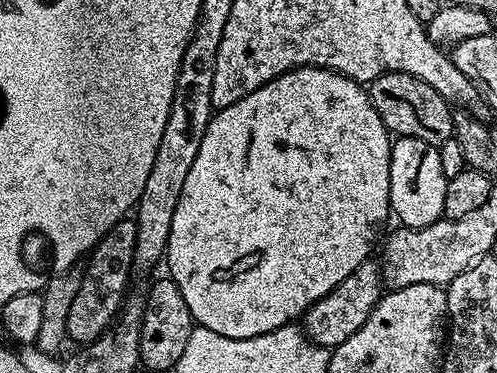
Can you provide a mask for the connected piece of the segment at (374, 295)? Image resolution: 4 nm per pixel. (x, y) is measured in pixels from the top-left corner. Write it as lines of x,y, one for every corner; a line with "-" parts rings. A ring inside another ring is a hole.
373,258
365,259
355,271
344,277
344,281
340,281
340,285
336,285
336,289
332,289
332,293
306,310
304,330
307,337
316,345
327,349
340,346
348,341
348,337
352,337
352,333
356,333
356,329
360,329
360,325
364,325
364,321
368,321
372,309
383,294
384,280
379,264

